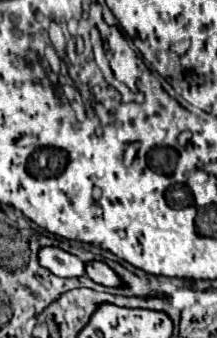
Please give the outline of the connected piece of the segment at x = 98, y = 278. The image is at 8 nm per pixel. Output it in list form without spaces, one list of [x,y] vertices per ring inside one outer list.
[[[98,260],[86,262],[86,276],[90,276],[94,282],[104,284],[104,286],[120,286],[122,284],[120,276],[114,274],[104,262],[98,262]]]

